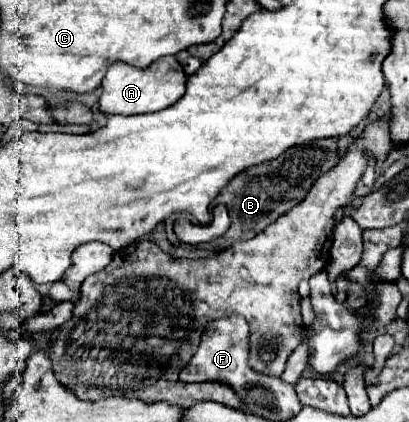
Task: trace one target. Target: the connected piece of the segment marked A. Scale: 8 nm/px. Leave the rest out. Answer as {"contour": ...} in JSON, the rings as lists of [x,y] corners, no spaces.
{"contour":[[[163,56],[149,68],[135,68],[125,62],[113,62],[103,78],[99,110],[105,114],[145,114],[173,106],[185,94],[187,74],[175,56]]]}

